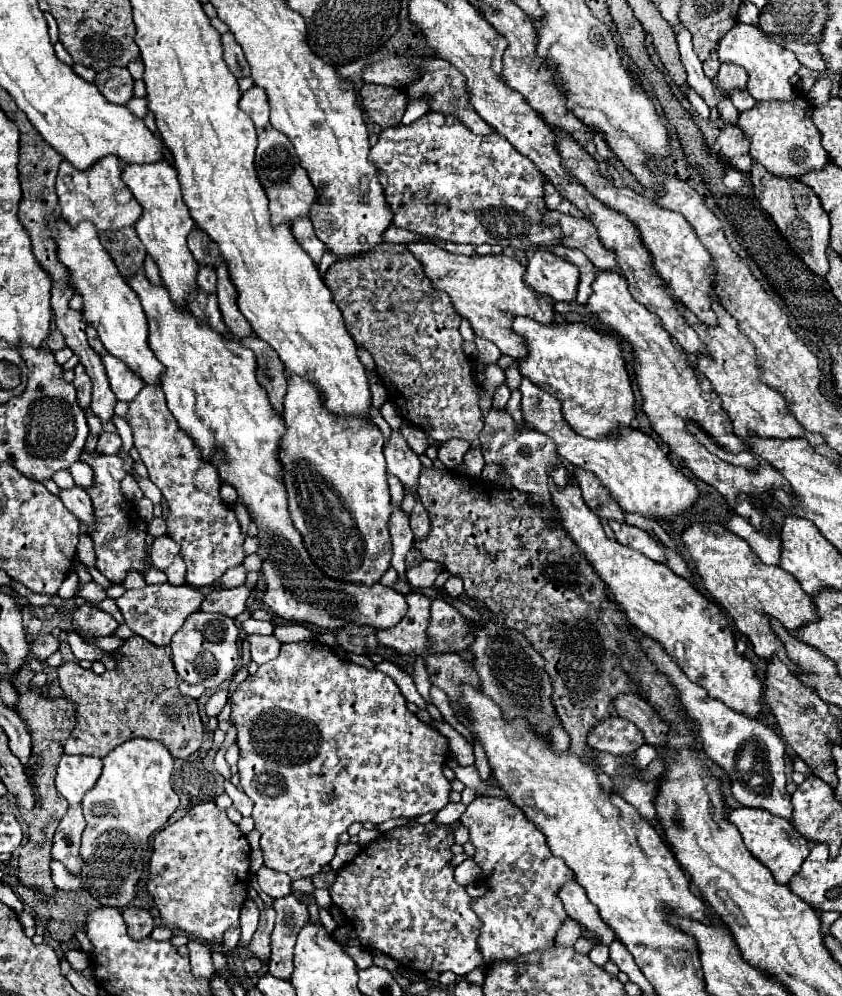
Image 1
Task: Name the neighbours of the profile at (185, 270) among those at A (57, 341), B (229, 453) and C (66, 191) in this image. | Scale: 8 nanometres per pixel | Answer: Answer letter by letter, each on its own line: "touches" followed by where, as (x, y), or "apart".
A: apart
B: touches (171, 297)
C: touches (132, 195)

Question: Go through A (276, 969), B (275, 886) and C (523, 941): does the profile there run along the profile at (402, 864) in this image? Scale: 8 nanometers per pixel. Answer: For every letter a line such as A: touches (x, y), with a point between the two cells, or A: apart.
A: apart
B: apart
C: touches (480, 931)

